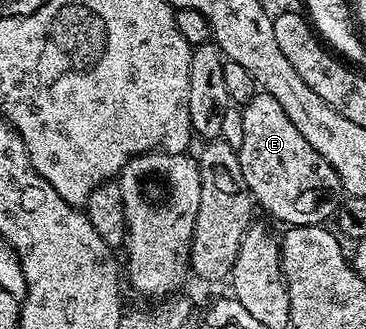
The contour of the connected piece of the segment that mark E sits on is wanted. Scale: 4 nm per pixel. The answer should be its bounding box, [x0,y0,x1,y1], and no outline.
[236,93,340,228]

